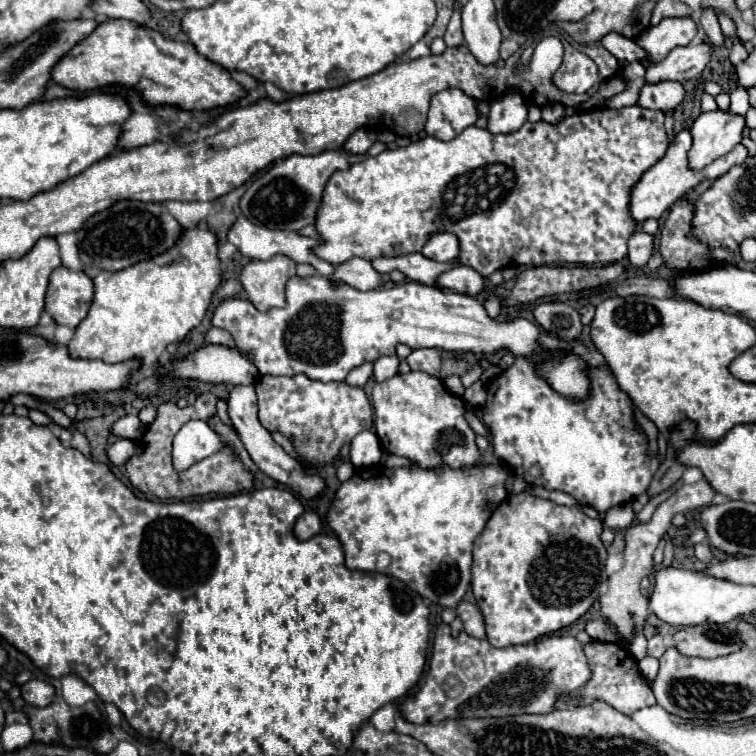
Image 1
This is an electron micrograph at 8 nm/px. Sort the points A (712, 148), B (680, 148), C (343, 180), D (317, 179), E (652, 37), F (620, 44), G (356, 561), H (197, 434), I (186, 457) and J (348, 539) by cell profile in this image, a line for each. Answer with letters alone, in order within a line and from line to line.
A
B
C
D
E
F
G J
H I

